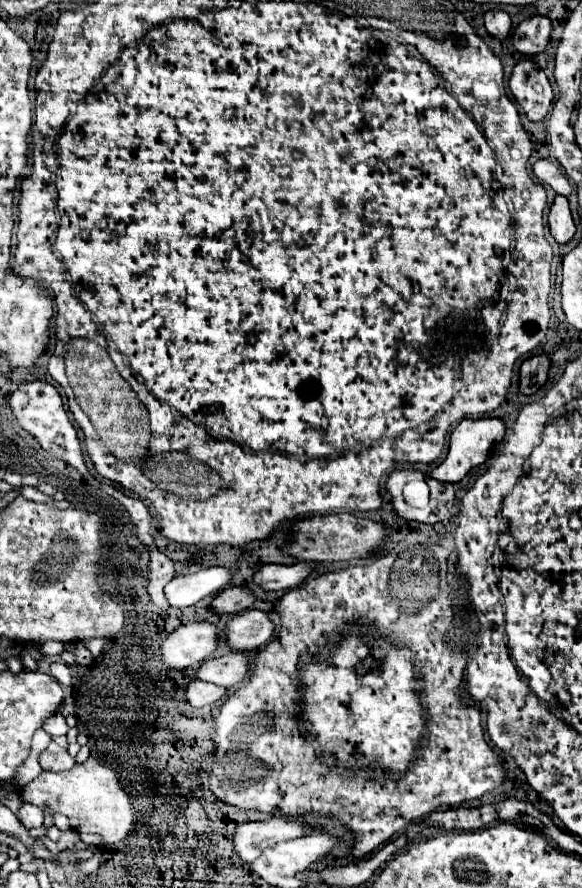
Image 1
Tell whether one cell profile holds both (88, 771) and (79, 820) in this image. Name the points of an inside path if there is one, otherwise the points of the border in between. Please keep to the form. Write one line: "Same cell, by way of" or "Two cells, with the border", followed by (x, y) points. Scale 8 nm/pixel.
Same cell, by way of (88, 796)

